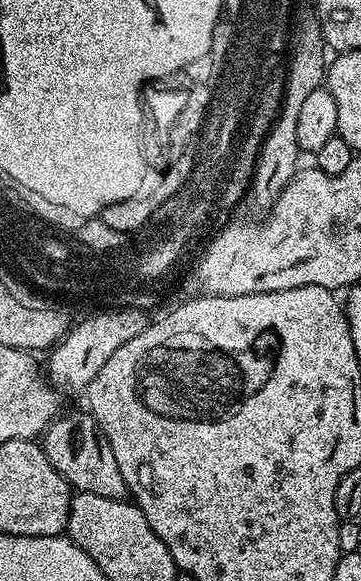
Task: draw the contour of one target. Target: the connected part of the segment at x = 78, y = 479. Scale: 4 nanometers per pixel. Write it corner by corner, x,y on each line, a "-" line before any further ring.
89,413
67,414
60,414
41,436
42,449
49,457
53,469
57,469
57,473
61,473
61,477
65,477
65,481
70,483
76,492
84,491
102,497
126,500
129,492
125,477
121,477
121,469
117,469
113,449
95,424
95,418

